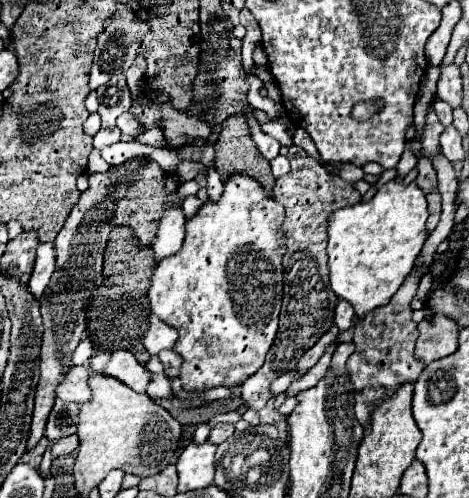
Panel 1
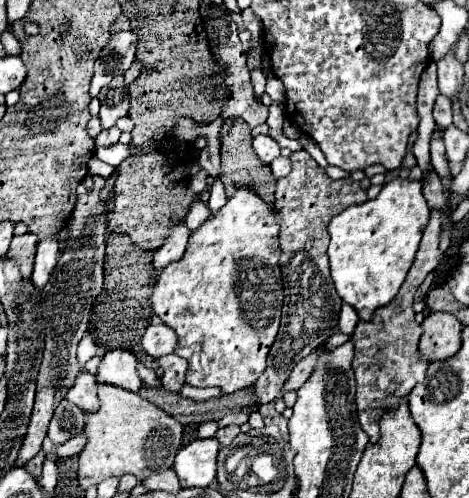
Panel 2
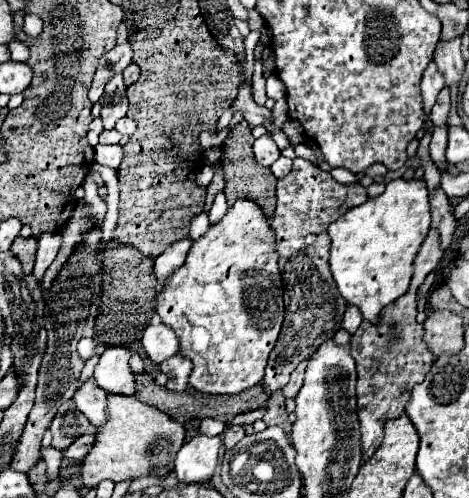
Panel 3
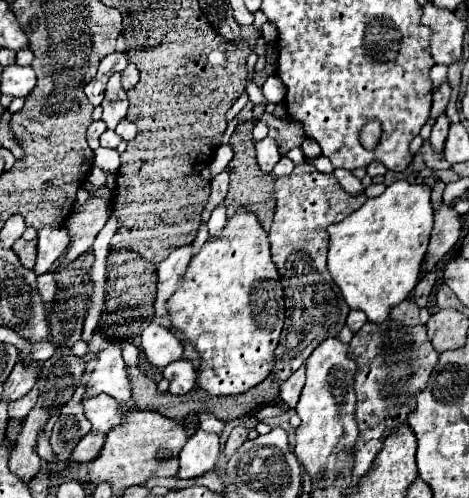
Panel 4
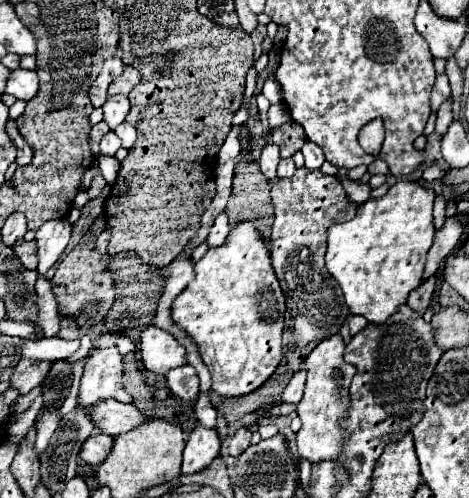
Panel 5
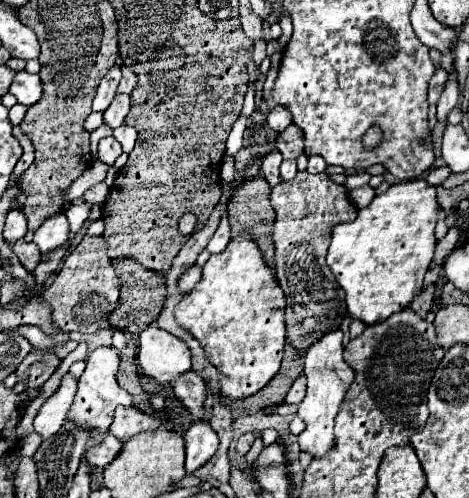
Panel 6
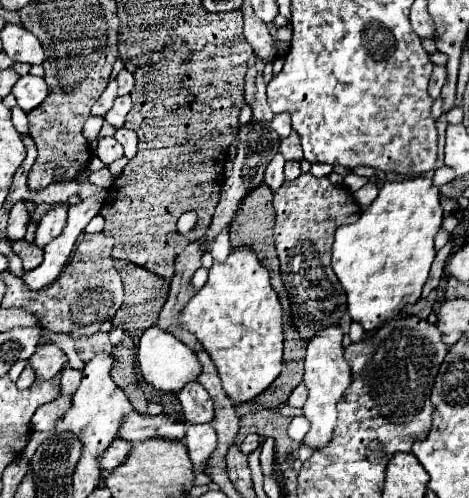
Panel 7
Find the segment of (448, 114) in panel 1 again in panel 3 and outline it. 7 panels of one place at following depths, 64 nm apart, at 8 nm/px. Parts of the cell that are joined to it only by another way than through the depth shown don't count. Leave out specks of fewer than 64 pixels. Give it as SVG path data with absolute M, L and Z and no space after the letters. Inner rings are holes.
M442 90L438 94L438 100L430 112L430 118L434 126L446 126L448 124L448 112L450 112L450 90Z

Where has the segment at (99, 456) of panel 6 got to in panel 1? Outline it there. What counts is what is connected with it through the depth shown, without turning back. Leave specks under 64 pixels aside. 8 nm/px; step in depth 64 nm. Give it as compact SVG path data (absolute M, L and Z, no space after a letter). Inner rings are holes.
M72 434L72 436L66 436L66 438L60 438L56 440L52 446L50 446L50 454L56 458L56 456L62 456L62 454L70 454L78 448L78 436Z

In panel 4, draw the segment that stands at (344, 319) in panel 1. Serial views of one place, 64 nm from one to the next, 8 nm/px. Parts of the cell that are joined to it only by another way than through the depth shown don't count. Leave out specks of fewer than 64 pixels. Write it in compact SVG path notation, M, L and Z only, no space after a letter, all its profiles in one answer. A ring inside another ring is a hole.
M350 310L348 318L346 318L346 326L348 326L352 332L358 332L364 322L366 322L366 316L364 316L360 310Z

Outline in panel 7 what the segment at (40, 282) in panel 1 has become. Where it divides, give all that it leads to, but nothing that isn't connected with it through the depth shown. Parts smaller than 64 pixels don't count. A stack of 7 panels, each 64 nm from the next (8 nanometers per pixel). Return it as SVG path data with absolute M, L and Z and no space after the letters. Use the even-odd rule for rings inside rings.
M58 204L40 220L38 230L36 230L36 238L34 238L36 246L44 248L56 236L60 236L60 232L64 230L64 224L66 224L66 210L68 210L66 204Z

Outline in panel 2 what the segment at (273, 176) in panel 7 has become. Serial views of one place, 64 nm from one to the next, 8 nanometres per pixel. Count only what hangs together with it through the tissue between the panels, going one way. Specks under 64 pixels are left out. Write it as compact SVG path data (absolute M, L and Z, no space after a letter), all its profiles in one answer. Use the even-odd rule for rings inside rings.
M262 134L256 136L254 138L254 150L264 164L270 164L274 158L280 156L280 146L272 136L262 136Z

